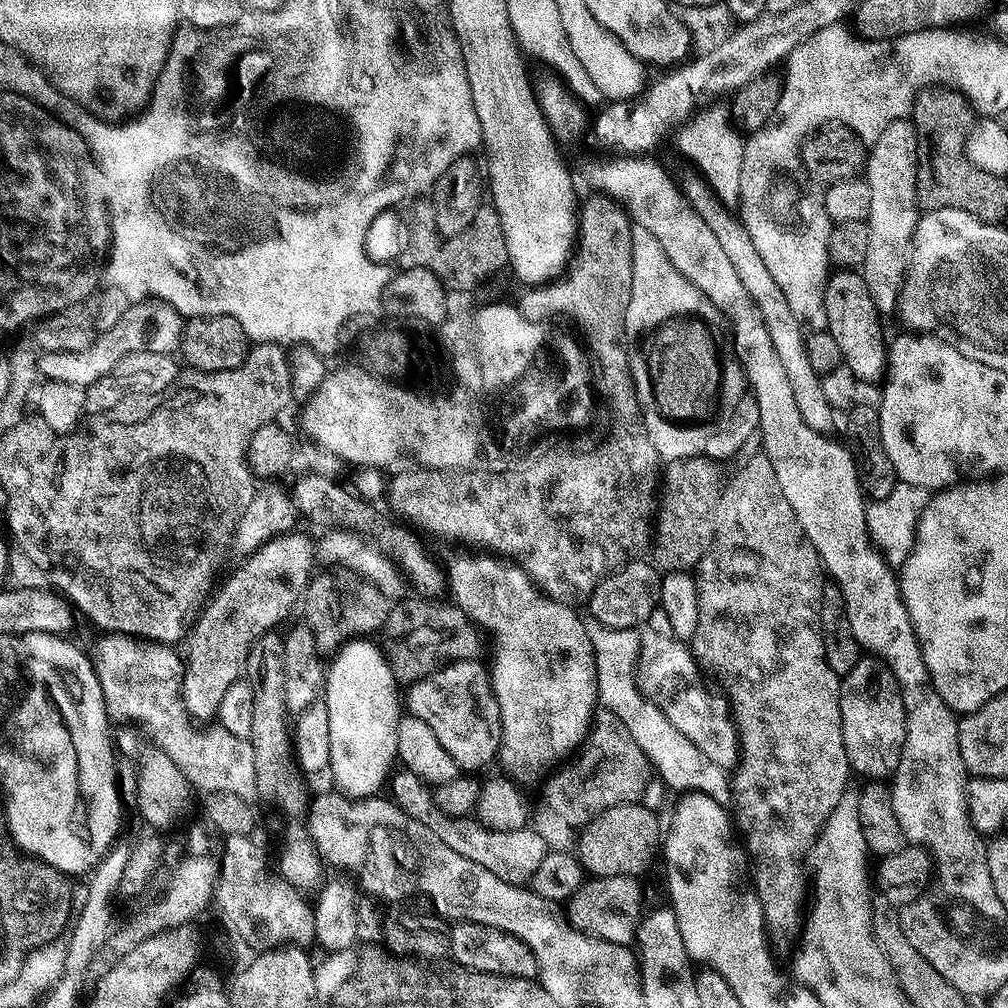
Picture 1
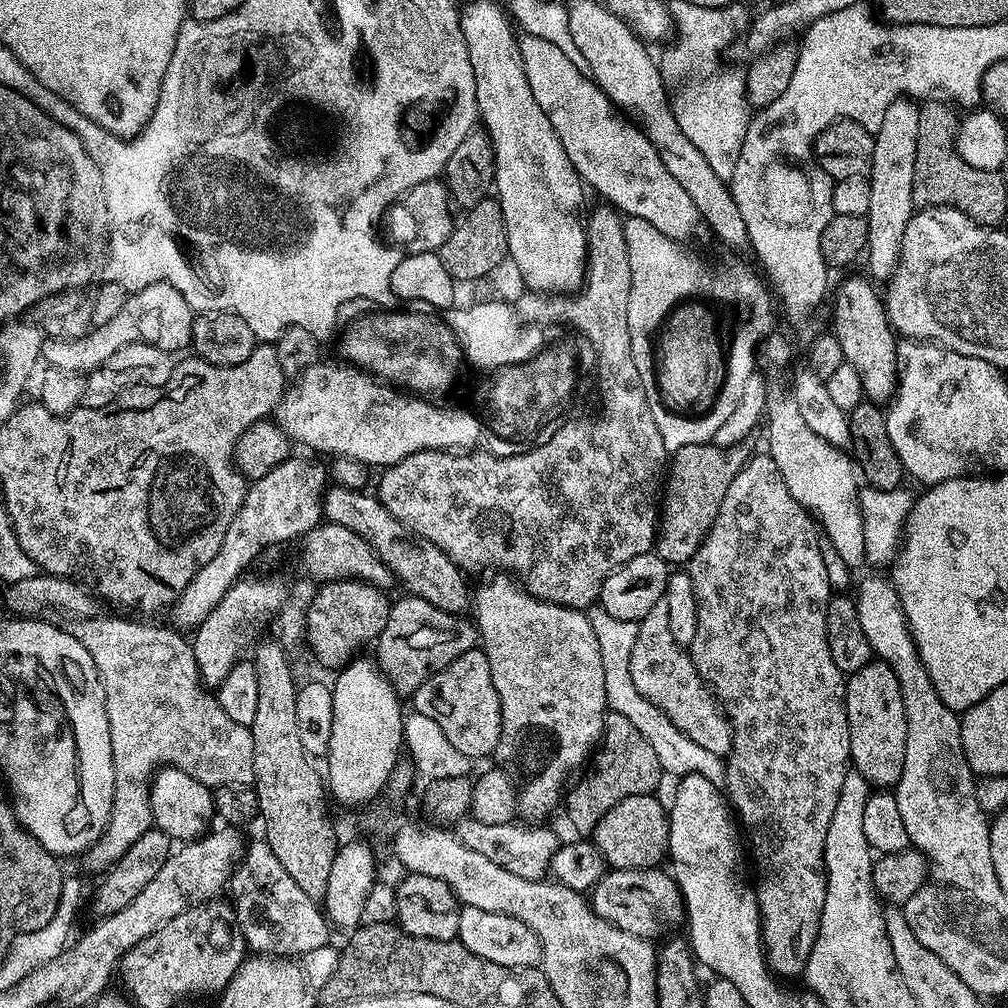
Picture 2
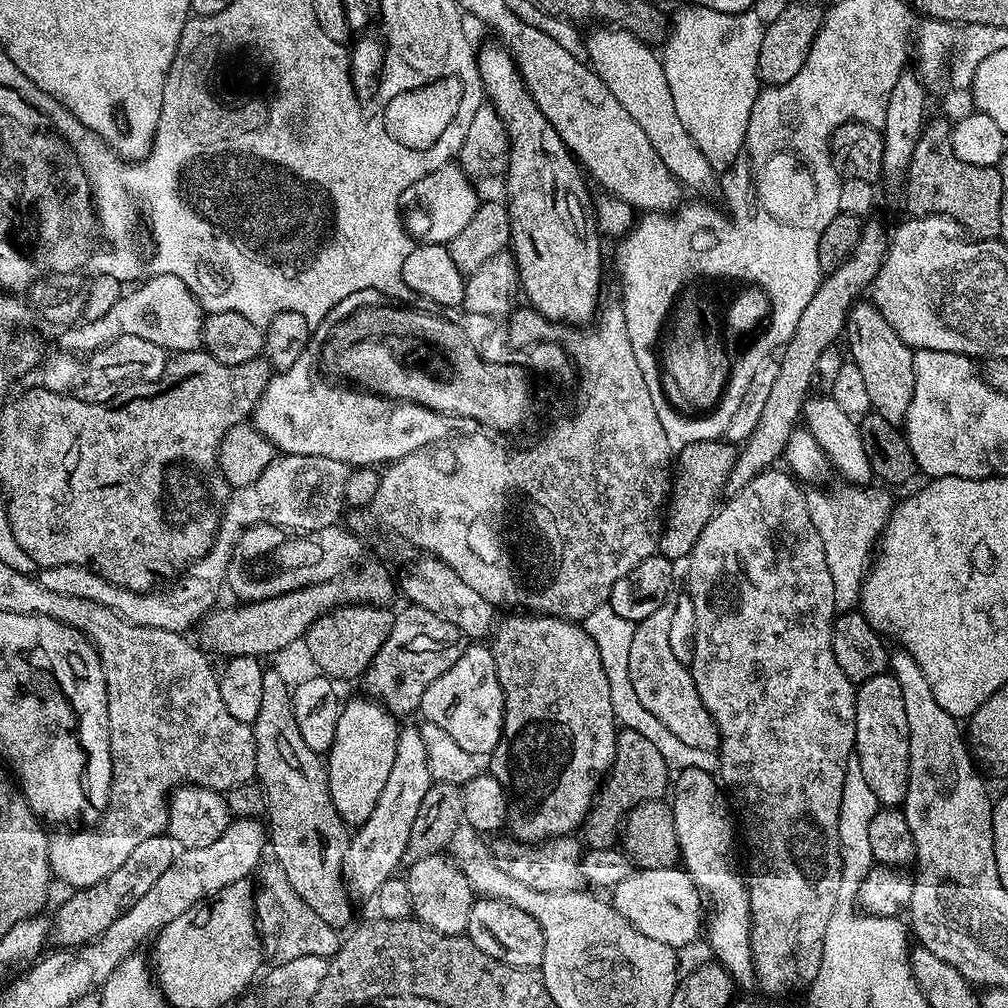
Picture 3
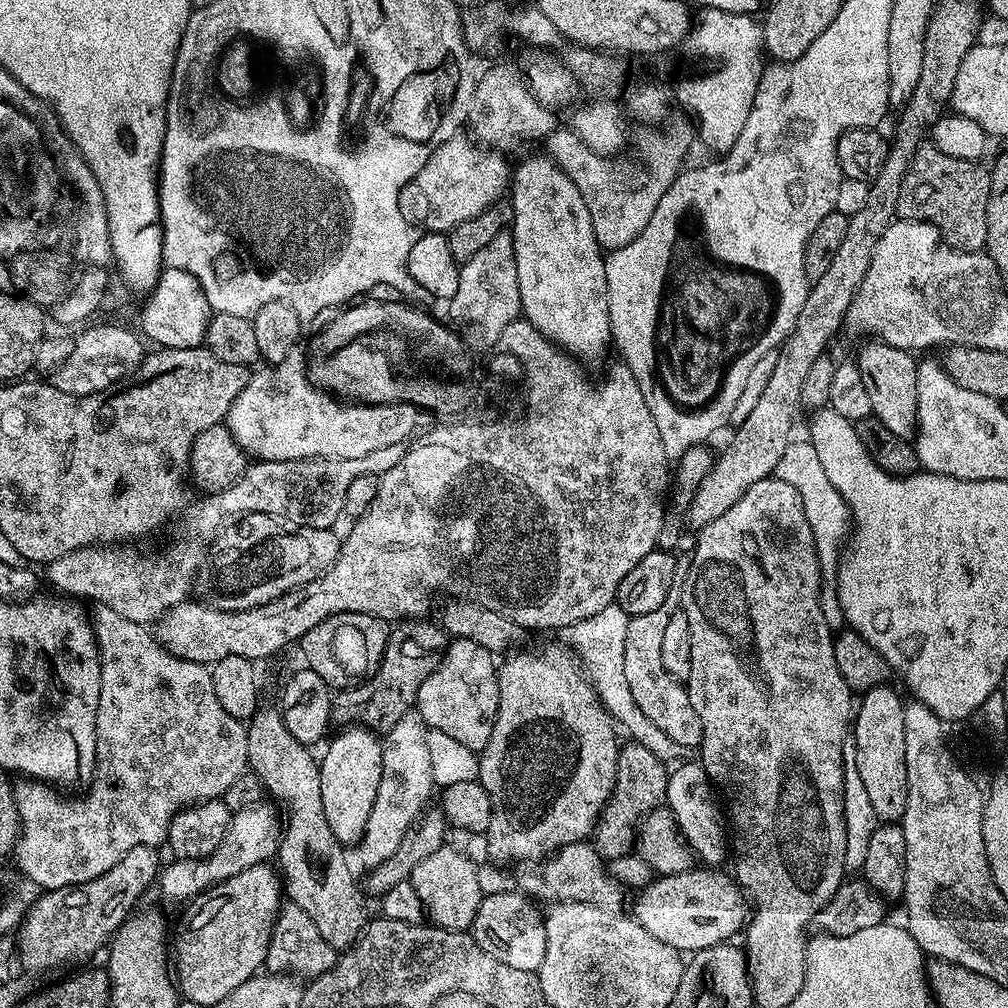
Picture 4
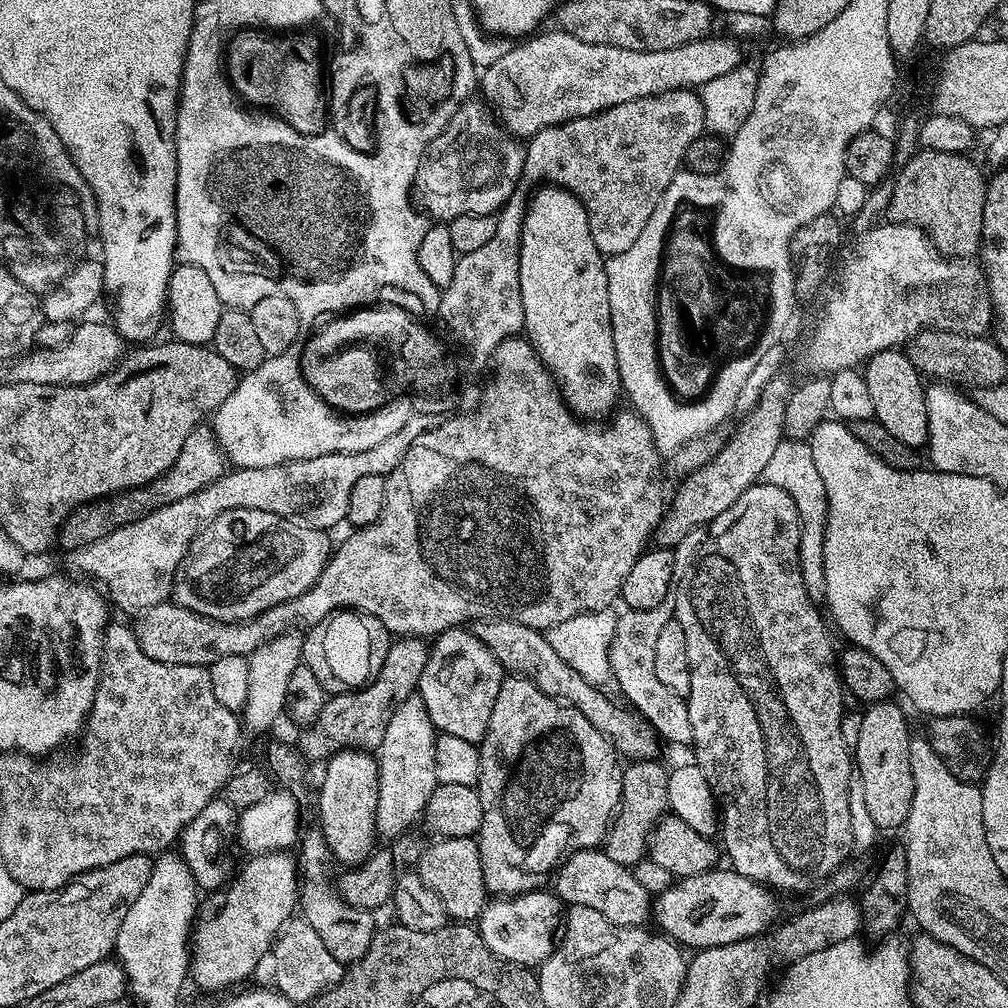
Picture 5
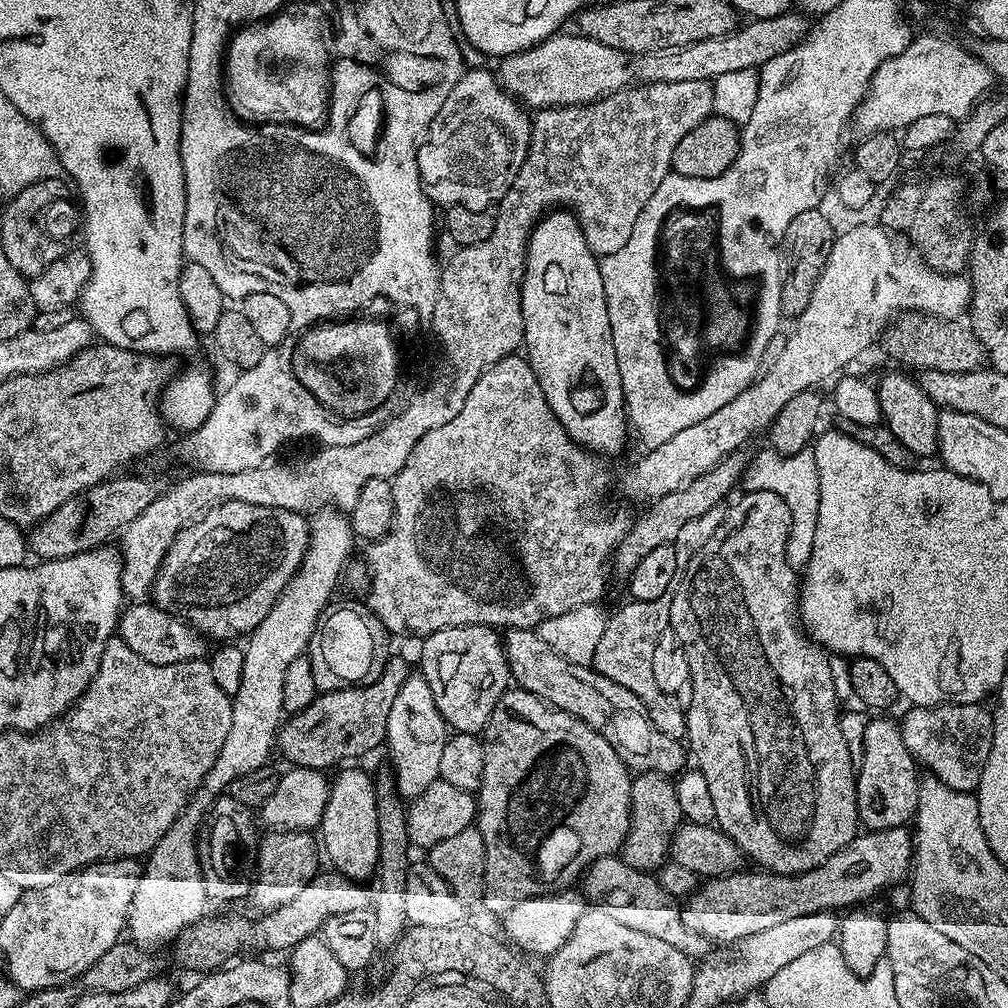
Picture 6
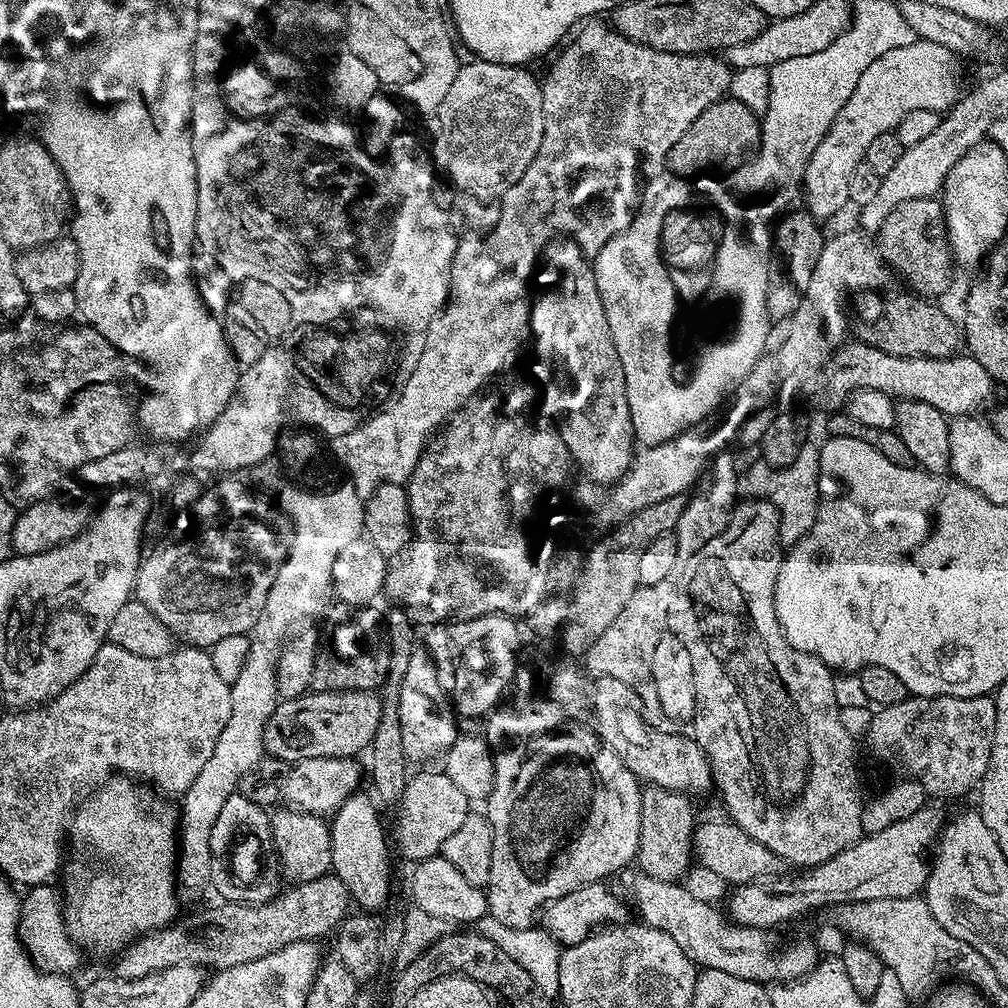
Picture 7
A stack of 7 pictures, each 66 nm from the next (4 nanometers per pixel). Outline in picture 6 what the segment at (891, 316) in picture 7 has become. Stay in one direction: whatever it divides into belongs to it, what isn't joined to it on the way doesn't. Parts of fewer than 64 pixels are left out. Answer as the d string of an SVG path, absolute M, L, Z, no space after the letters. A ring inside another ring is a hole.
M905 312L896 317L886 329L882 345L896 360L901 360L909 369L946 370L947 372L969 372L985 363L984 347L972 333L971 327L959 319L947 320L931 316L928 312Z

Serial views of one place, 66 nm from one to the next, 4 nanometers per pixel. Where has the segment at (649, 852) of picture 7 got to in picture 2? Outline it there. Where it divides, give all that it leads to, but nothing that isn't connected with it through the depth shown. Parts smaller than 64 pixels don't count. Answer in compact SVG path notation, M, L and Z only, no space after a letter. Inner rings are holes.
M609 711L604 717L604 735L600 738L594 764L595 760L596 769L585 780L578 781L576 785L573 783L566 792L568 820L584 836L591 835L601 818L611 808L618 806L622 798L655 793L662 777L662 769L654 750L644 741L642 734L634 730L634 725L627 718L622 718L622 714L614 711Z

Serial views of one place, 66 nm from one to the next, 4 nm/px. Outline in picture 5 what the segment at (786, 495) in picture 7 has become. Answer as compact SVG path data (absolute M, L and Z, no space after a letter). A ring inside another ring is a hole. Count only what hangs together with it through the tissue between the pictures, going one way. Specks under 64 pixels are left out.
M783 439L779 448L774 450L773 457L766 465L761 481L768 485L776 485L786 490L794 499L800 520L799 560L802 570L803 585L812 604L817 606L826 602L824 578L824 532L828 521L828 499L825 483L814 464L811 445L807 441Z

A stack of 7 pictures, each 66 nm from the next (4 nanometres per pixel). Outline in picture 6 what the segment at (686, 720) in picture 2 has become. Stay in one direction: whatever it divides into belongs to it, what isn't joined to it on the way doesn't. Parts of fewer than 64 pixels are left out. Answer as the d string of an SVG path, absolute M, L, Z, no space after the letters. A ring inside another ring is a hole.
M629 599L627 603L608 616L608 626L596 647L594 667L606 678L626 686L626 690L635 694L662 734L683 737L686 732L685 709L672 708L673 701L660 689L654 674L654 650L658 646L658 638L662 638L662 634L670 628L669 601Z

